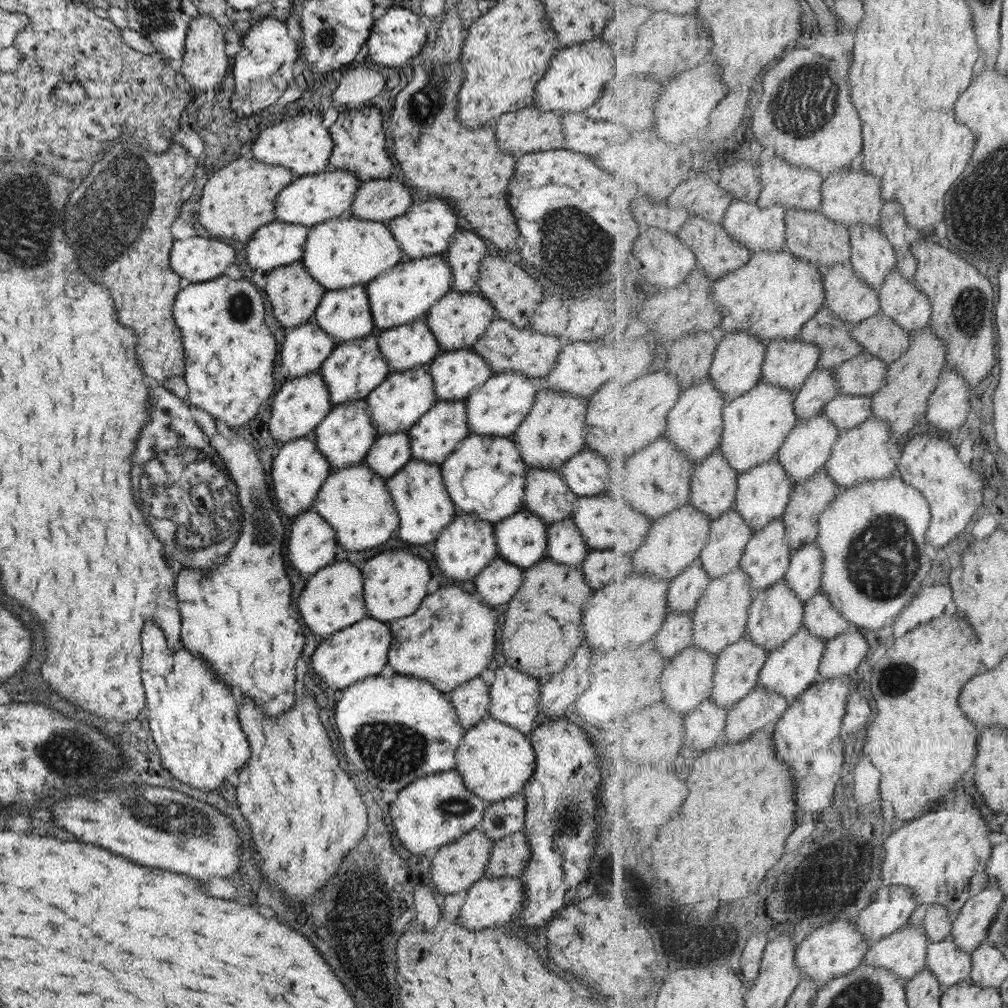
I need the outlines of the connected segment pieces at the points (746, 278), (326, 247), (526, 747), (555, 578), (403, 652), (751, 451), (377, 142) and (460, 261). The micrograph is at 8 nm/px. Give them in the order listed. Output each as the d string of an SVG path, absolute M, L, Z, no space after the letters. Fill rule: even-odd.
M761 251L752 255L751 260L741 269L729 272L716 280L711 296L722 306L723 318L717 333L726 335L735 331L747 331L762 338L767 344L773 340L795 341L808 323L826 304L825 270L821 264L795 256L791 251Z
M347 213L339 216L339 218L325 220L325 222L308 229L301 262L305 265L305 272L313 278L313 281L321 284L326 292L350 286L359 286L359 284L365 286L375 279L375 276L381 275L389 268L393 268L403 257L403 252L397 246L397 242L393 240L393 236L391 236L386 224L369 220L357 220L357 218L353 218Z
M489 716L464 729L464 735L453 756L453 769L461 775L464 785L486 806L521 793L525 783L532 776L535 764L531 737L508 724L491 720Z
M541 559L529 568L522 571L522 580L515 596L507 604L507 610L503 614L501 624L501 646L503 656L509 662L509 666L518 671L527 673L539 682L547 679L547 676L559 672L565 663L575 652L575 648L581 642L581 606L591 594L591 587L583 582L583 574L577 568L557 564L549 559Z
M449 582L449 586L441 586L439 590L422 598L419 608L416 608L411 615L388 623L390 645L386 663L393 668L395 675L414 676L426 680L429 686L437 689L437 692L449 694L457 686L479 677L491 662L495 648L495 630L497 630L497 616L493 616L491 612L493 610L486 604L480 603L475 594Z
M761 380L745 395L727 402L724 408L724 431L720 448L725 458L740 473L765 464L778 454L783 443L799 422L795 401L798 392Z
M351 107L347 108L347 112L341 112L328 130L332 140L328 168L352 172L360 183L389 178L393 164L385 151L381 121L377 108Z
M457 230L444 253L444 259L451 268L451 290L457 292L475 291L477 268L482 265L485 244L473 232Z

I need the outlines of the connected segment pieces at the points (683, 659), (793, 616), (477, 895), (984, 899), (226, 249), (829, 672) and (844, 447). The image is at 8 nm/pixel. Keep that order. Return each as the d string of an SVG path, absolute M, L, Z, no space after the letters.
M693 644L669 660L669 666L663 674L663 686L665 686L663 690L665 690L665 700L669 702L673 712L686 716L693 713L705 700L711 698L717 659L718 655Z
M785 578L772 587L755 592L749 615L748 631L745 636L766 648L769 652L783 646L804 626L806 603L790 587Z
M483 876L475 881L467 890L465 903L461 906L456 916L456 921L461 922L463 928L482 929L485 926L495 925L497 922L509 921L522 907L524 896L519 876L491 878Z
M990 879L985 889L955 914L950 938L965 952L975 952L990 935L991 927L996 921L1002 904L1007 897L995 879Z
M199 236L174 240L169 250L169 268L183 284L207 282L224 275L225 268L235 258L231 246Z
M851 626L843 634L837 635L826 643L828 647L821 661L820 677L854 675L859 664L868 656L869 642L857 626Z
M871 416L863 424L852 428L851 431L840 433L838 443L832 450L830 459L826 462L825 470L829 476L841 487L841 490L847 487L853 487L863 481L873 479L887 479L891 477L891 472L898 468L895 466L895 460L891 456L889 442L894 441L889 422Z

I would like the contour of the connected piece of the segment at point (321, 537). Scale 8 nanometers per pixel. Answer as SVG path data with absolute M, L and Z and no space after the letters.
M312 506L291 520L285 556L299 574L313 574L331 563L338 547L333 528Z

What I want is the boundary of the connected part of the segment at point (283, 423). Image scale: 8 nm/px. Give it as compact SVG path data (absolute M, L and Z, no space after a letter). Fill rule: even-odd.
M318 371L295 378L285 378L273 396L270 410L269 434L275 438L276 448L290 440L310 436L331 407L328 388Z

